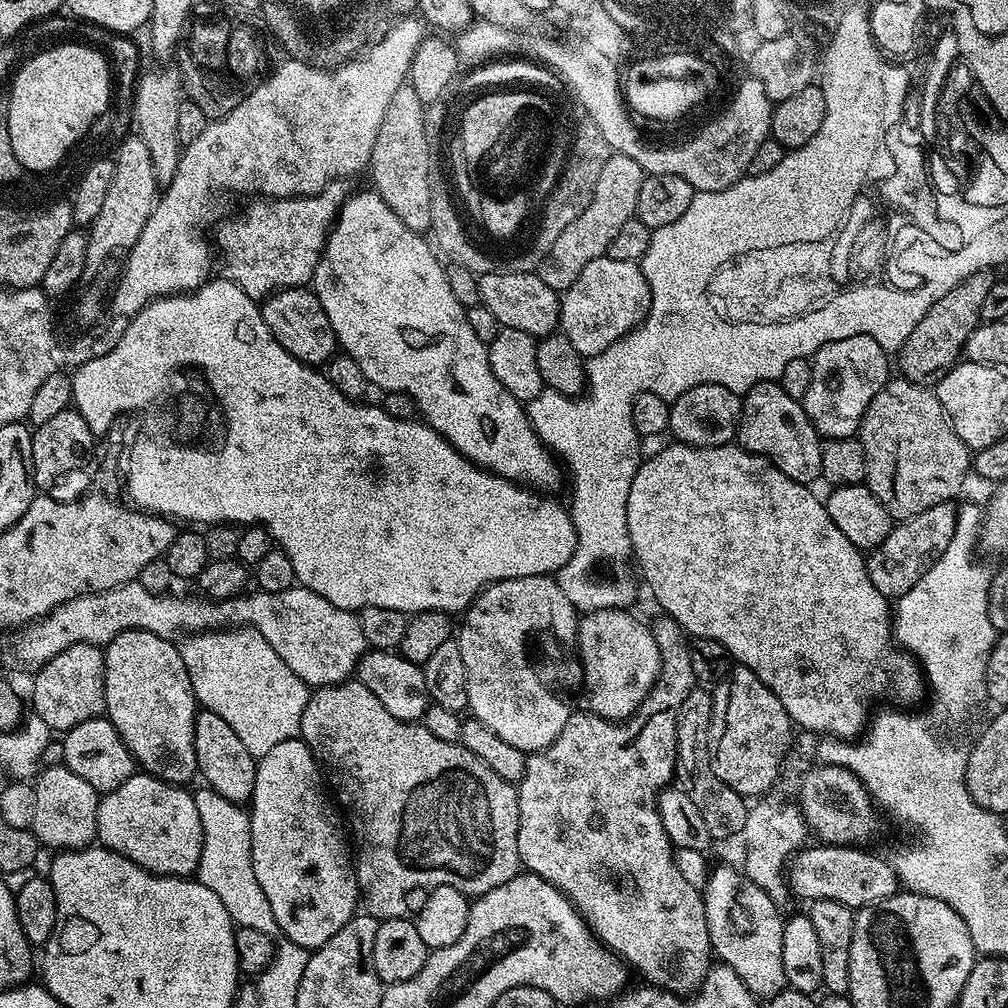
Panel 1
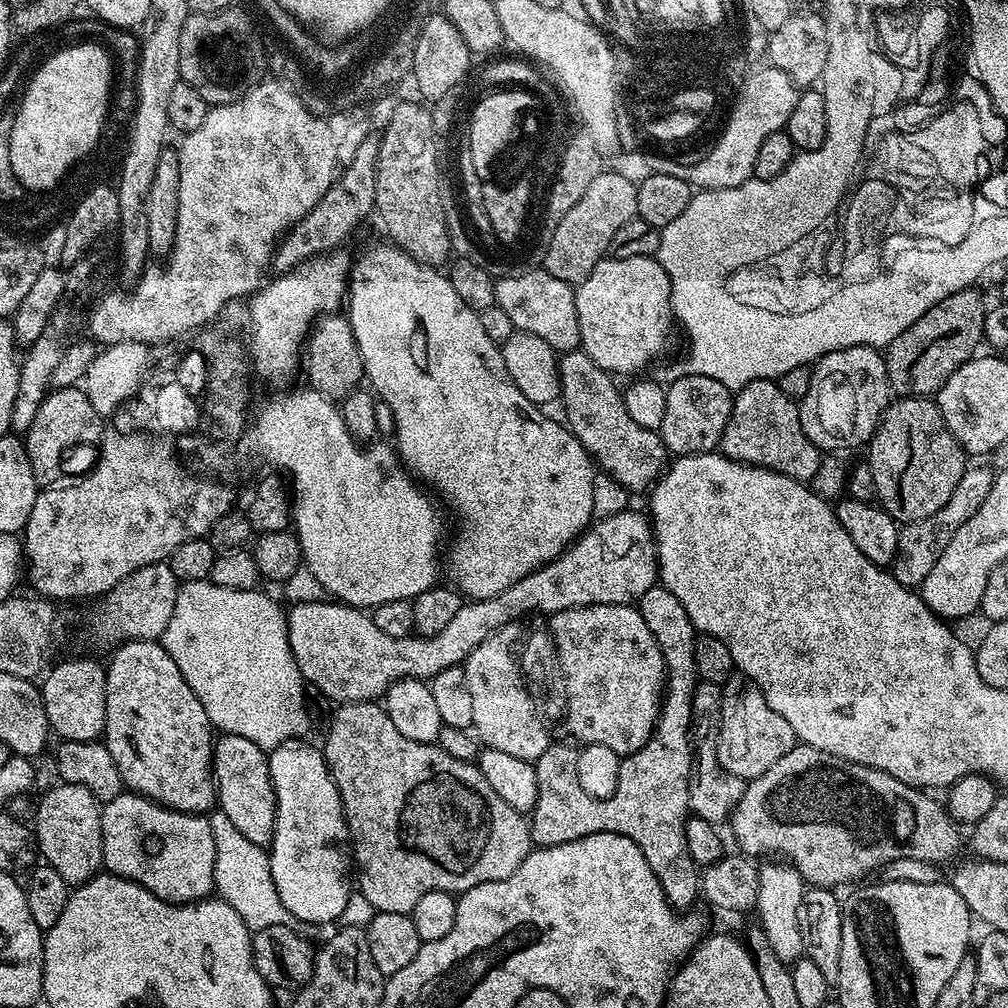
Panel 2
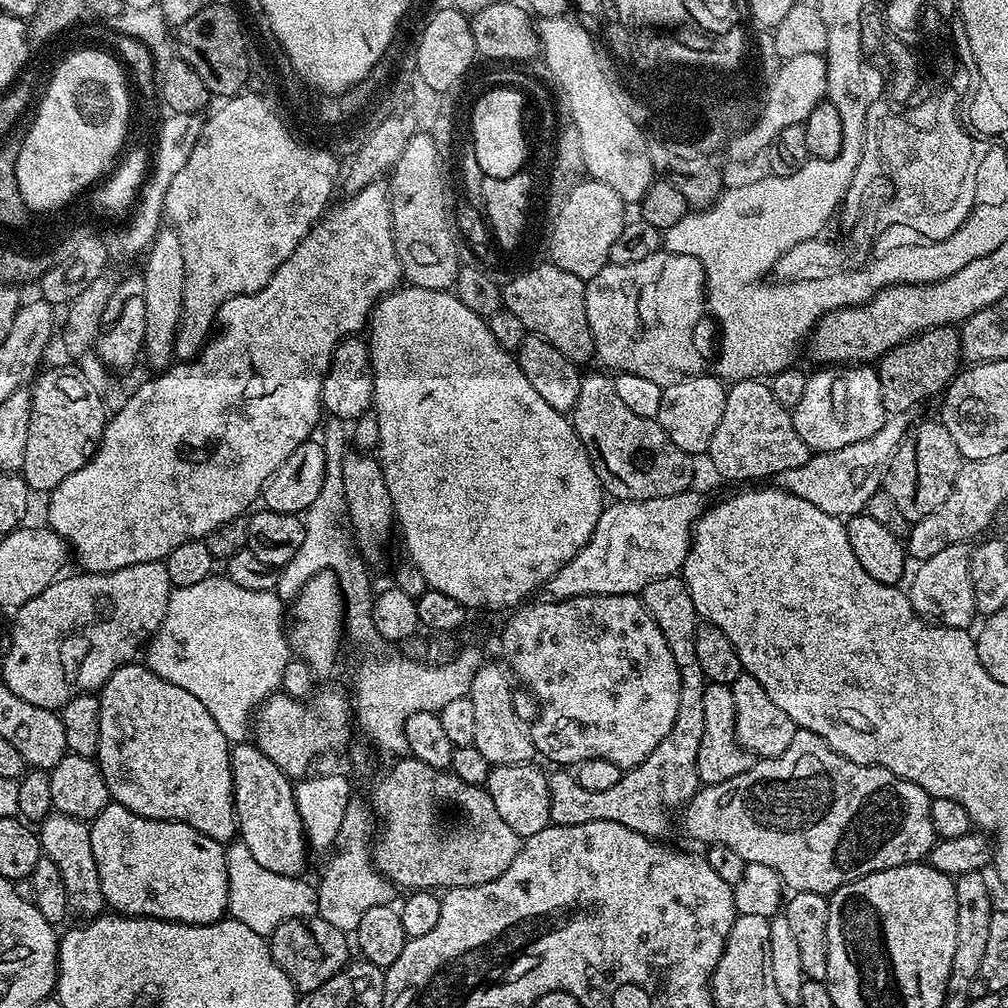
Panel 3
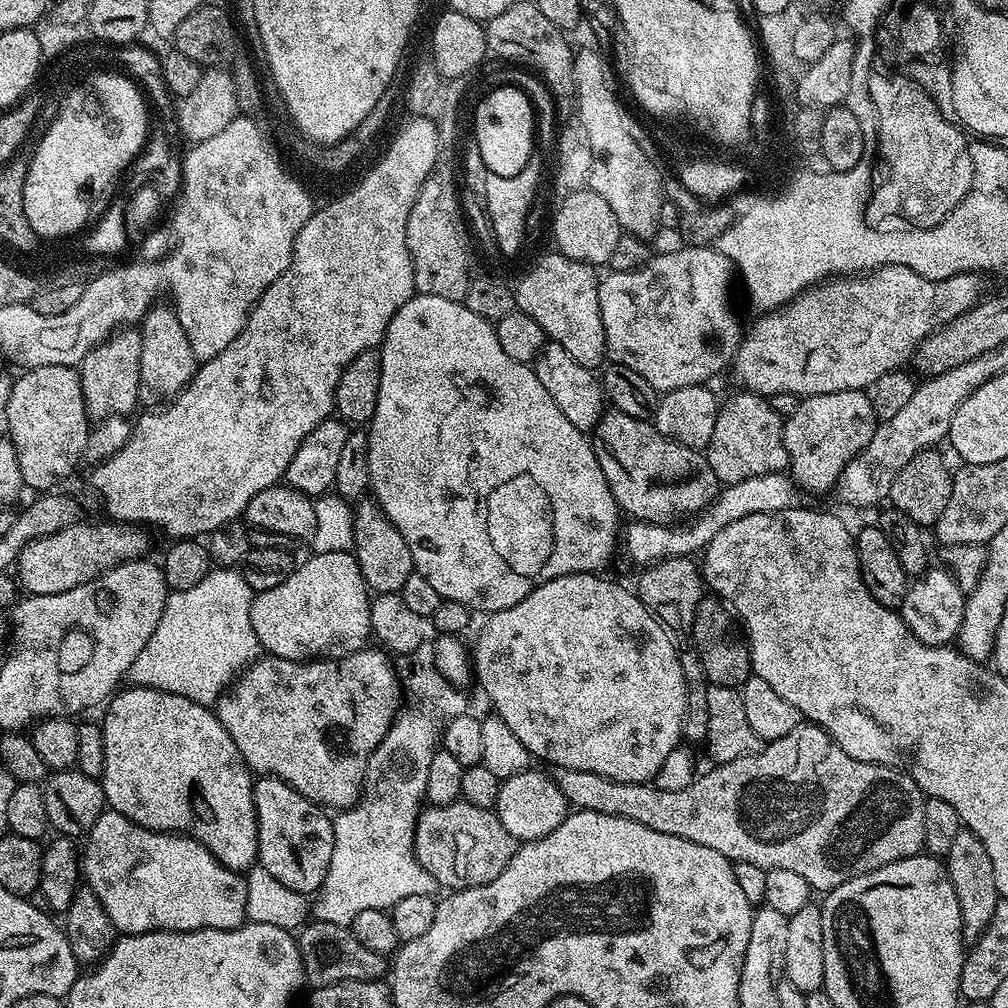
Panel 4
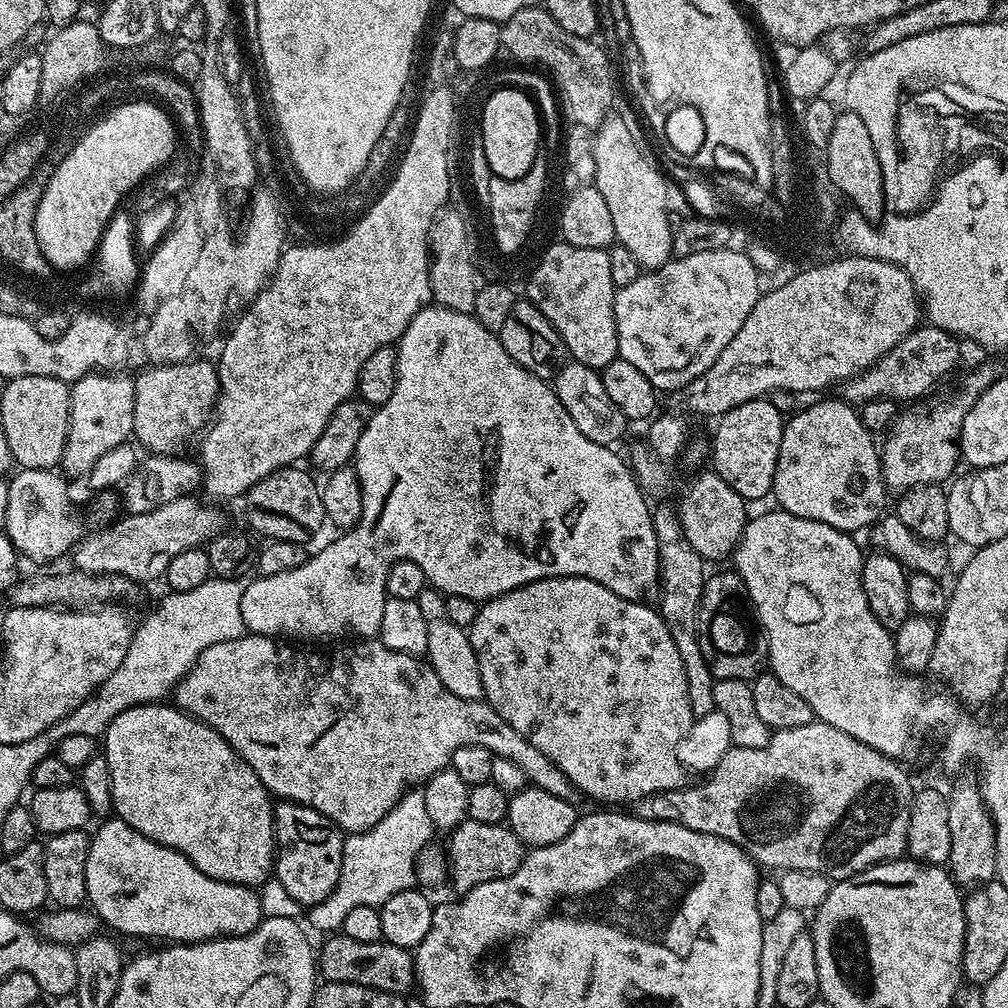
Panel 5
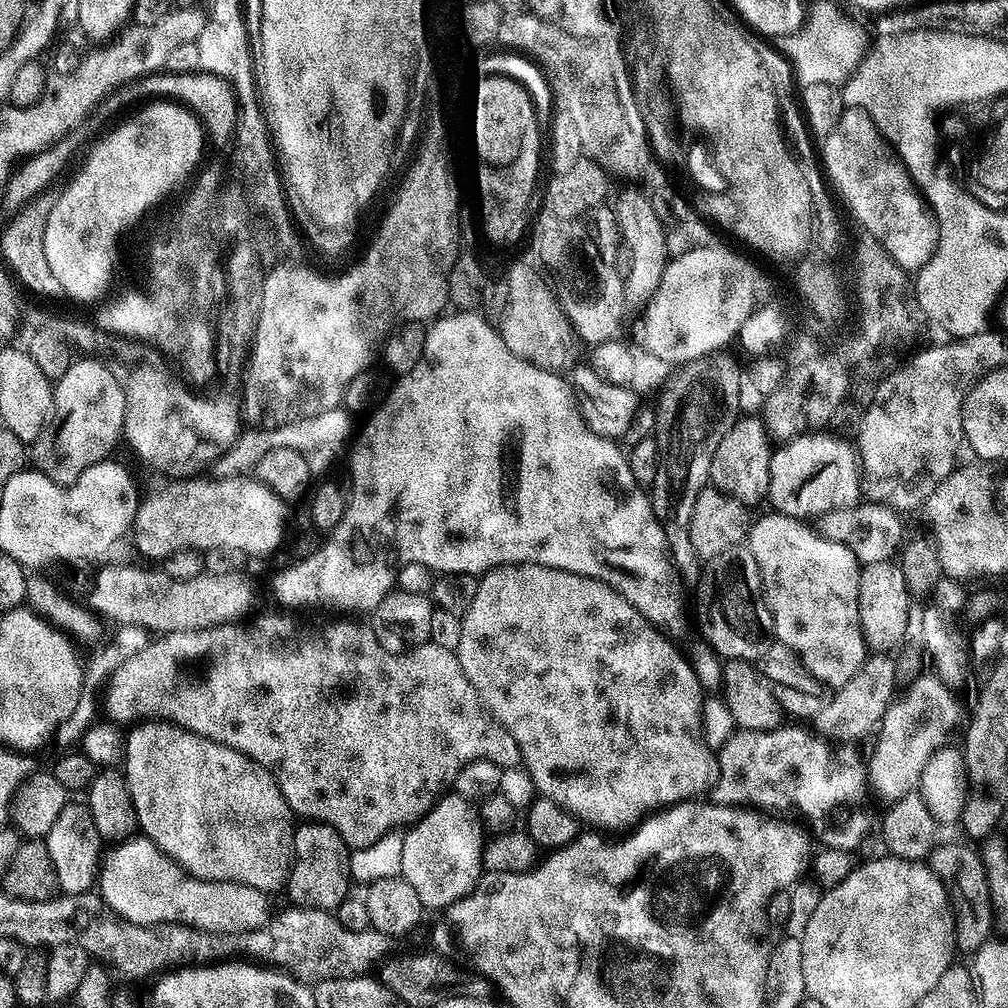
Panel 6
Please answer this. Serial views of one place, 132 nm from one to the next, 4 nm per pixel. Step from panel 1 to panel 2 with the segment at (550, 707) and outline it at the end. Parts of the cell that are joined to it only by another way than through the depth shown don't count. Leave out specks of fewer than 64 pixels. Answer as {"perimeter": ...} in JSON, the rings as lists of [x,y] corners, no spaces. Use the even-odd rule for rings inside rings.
{"perimeter":[[[516,622],[502,626],[464,660],[466,686],[470,686],[470,699],[474,709],[472,728],[474,735],[485,748],[503,750],[514,758],[536,761],[548,749],[544,732],[520,692],[520,680],[516,680],[516,664],[512,664],[512,640],[516,640]]]}

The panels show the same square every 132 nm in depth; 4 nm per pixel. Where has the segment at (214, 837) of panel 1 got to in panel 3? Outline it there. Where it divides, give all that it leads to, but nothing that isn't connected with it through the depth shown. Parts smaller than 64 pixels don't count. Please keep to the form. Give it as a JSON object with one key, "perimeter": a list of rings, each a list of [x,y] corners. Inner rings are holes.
{"perimeter":[[[232,842],[226,848],[226,878],[228,879],[228,911],[227,915],[231,919],[242,922],[242,926],[250,926],[250,930],[261,934],[271,934],[274,930],[278,930],[278,926],[282,926],[282,922],[290,922],[290,918],[302,918],[303,916],[315,916],[318,910],[318,898],[316,897],[316,889],[310,883],[307,884],[307,879],[287,876],[286,874],[274,874],[274,870],[266,870],[266,866],[261,866],[254,854],[250,854],[250,850],[246,850],[246,846],[242,842]]]}

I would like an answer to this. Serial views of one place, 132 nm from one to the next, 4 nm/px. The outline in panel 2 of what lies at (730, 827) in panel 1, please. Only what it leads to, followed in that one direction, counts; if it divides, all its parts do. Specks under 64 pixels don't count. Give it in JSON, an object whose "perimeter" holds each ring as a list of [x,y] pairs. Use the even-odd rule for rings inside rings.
{"perimeter":[[[700,680],[694,690],[692,703],[692,738],[694,741],[694,756],[697,761],[704,763],[704,768],[697,767],[692,773],[692,781],[688,787],[688,806],[691,815],[702,818],[706,822],[720,826],[727,821],[732,811],[742,802],[742,794],[746,781],[730,774],[725,768],[716,763],[716,739],[720,729],[722,714],[721,685]]]}

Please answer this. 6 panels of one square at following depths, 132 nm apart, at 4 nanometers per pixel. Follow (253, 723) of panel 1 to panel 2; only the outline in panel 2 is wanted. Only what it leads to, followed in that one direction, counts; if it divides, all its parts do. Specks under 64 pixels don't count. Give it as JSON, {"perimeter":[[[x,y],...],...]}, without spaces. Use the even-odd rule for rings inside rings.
{"perimeter":[[[213,580],[186,582],[178,590],[174,614],[162,637],[164,648],[174,658],[182,678],[202,702],[213,729],[221,733],[238,734],[250,738],[265,750],[276,748],[282,742],[307,737],[308,708],[304,705],[305,681],[294,662],[288,642],[288,618],[285,609],[279,608],[266,593],[256,588],[226,590]]]}

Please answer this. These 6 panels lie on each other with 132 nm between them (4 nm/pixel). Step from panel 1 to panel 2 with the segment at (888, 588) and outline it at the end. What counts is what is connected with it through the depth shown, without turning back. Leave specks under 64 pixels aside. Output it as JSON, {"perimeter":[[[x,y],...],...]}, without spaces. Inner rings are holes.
{"perimeter":[[[965,467],[954,494],[950,494],[950,502],[946,502],[946,506],[942,506],[942,510],[934,510],[934,514],[930,514],[930,518],[915,520],[900,528],[896,559],[890,565],[893,578],[911,589],[923,584],[926,574],[930,574],[930,570],[934,570],[934,562],[938,562],[946,542],[950,542],[950,538],[954,538],[958,526],[970,522],[970,518],[974,518],[978,506],[982,506],[982,502],[986,502],[986,494],[990,494],[990,486],[994,479],[993,469],[988,468]]]}

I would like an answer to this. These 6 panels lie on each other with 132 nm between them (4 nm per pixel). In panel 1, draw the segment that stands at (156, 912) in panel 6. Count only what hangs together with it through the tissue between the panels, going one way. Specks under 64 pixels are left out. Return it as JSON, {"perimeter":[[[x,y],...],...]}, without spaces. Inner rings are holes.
{"perimeter":[[[131,776],[126,782],[122,782],[122,786],[118,786],[118,790],[101,795],[96,840],[111,852],[130,858],[130,862],[156,876],[191,877],[202,858],[202,822],[198,818],[198,806],[194,806],[194,795],[188,790],[178,784],[168,784],[156,776]]]}

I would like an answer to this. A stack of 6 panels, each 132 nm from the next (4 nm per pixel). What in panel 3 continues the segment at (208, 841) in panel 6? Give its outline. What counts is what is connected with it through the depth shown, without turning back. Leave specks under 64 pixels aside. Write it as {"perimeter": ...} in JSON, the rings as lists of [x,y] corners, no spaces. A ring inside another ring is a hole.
{"perimeter":[[[129,662],[123,664],[100,689],[100,729],[98,730],[98,750],[95,754],[95,761],[99,764],[102,774],[106,778],[108,795],[115,803],[126,806],[126,810],[134,810],[134,814],[142,814],[146,818],[155,820],[177,820],[186,826],[194,826],[202,834],[221,842],[232,842],[237,839],[238,829],[236,826],[236,803],[234,802],[234,782],[232,781],[232,750],[230,741],[222,730],[218,730],[218,722],[210,718],[210,710],[194,698],[194,694],[189,694],[187,690],[182,690],[182,686],[174,686],[174,682],[166,682],[158,678],[148,669],[147,663]]]}

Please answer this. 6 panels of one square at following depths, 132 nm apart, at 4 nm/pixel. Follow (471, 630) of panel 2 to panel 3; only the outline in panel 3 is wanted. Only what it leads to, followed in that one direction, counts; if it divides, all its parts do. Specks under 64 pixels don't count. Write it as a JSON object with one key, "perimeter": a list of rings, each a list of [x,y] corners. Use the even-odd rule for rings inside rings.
{"perimeter":[[[696,490],[679,492],[666,498],[650,498],[649,500],[616,500],[609,503],[598,518],[598,526],[594,526],[594,534],[590,534],[590,542],[554,574],[546,585],[546,592],[553,600],[565,600],[575,596],[634,596],[643,593],[650,582],[658,578],[677,575],[683,569],[688,553],[688,545],[692,543],[692,529],[696,521],[704,513],[706,501]]]}

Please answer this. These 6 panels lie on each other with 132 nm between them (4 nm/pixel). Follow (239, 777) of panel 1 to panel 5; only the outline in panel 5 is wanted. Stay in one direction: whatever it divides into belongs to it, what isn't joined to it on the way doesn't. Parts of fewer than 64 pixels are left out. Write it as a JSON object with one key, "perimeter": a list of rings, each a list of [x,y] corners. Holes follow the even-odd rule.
{"perimeter":[[[291,802],[275,805],[272,825],[276,835],[274,879],[282,882],[290,898],[294,898],[301,906],[311,906],[325,900],[334,886],[338,886],[345,833],[318,810]]]}

